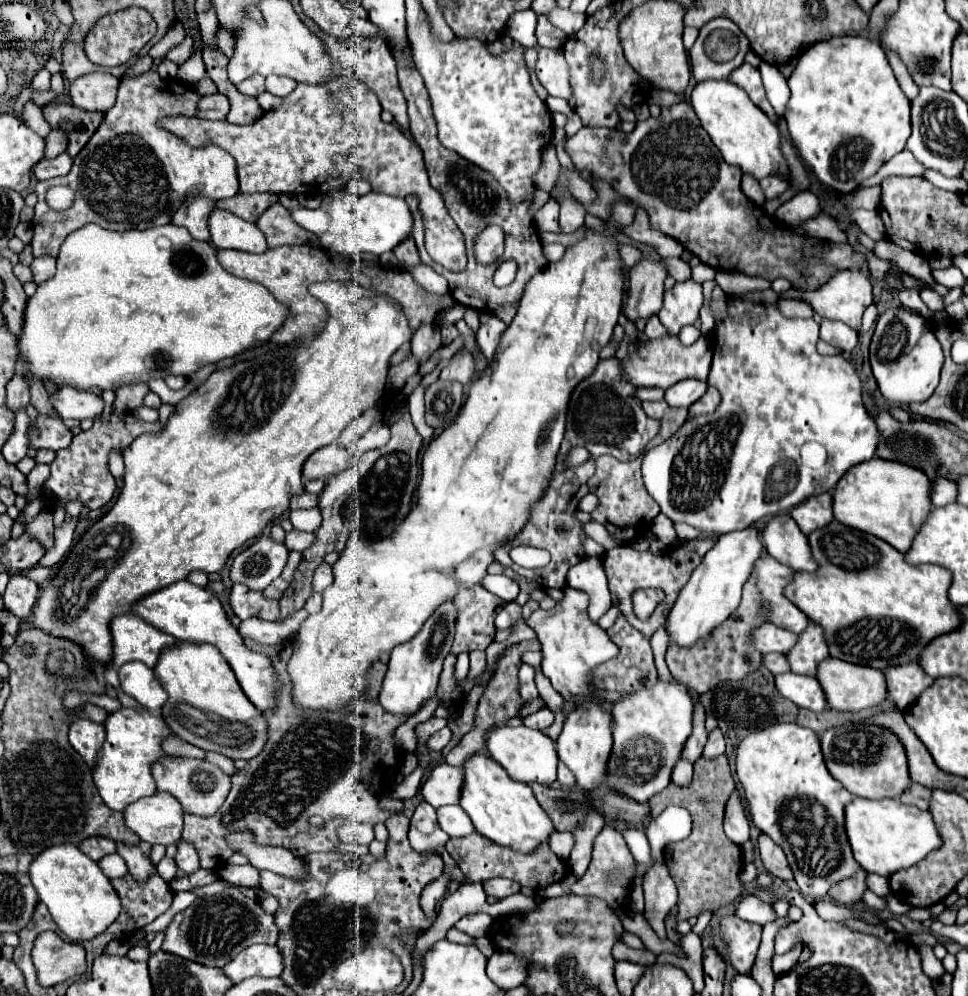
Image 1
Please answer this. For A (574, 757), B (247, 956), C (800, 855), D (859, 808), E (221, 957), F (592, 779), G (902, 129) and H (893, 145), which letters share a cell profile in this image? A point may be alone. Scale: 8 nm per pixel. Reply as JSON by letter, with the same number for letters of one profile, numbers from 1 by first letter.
{"A":1,"B":2,"C":3,"D":4,"E":5,"F":1,"G":6,"H":6}

